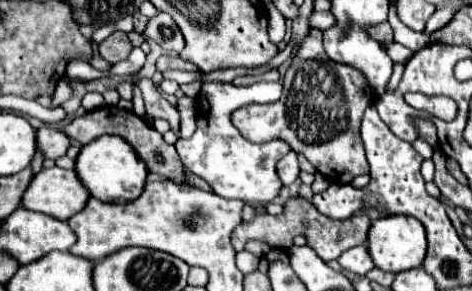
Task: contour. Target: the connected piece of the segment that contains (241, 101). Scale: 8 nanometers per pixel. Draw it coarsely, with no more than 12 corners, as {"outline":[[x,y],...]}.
{"outline":[[203,84],[201,116],[175,148],[223,198],[265,214],[283,188],[283,140],[253,144],[231,112],[282,84]]}

